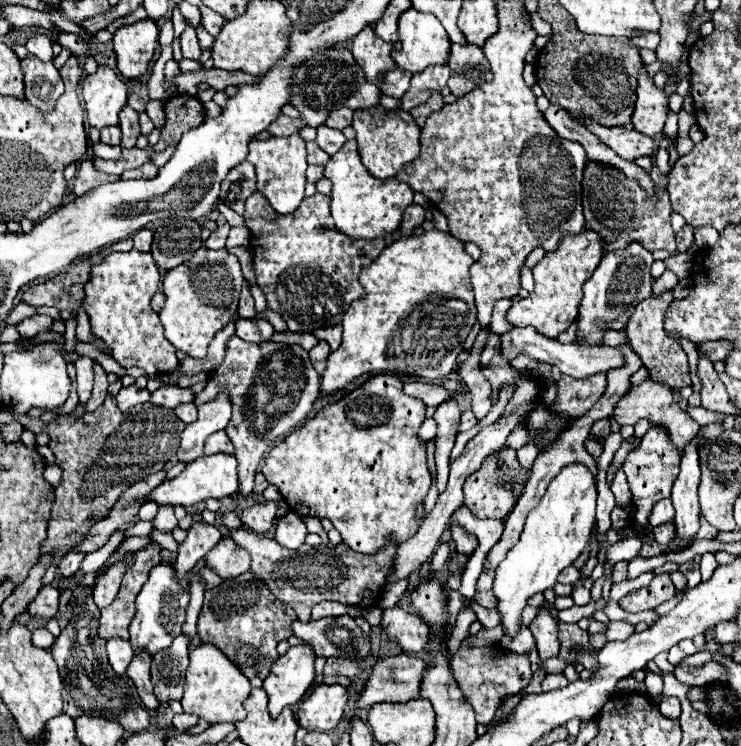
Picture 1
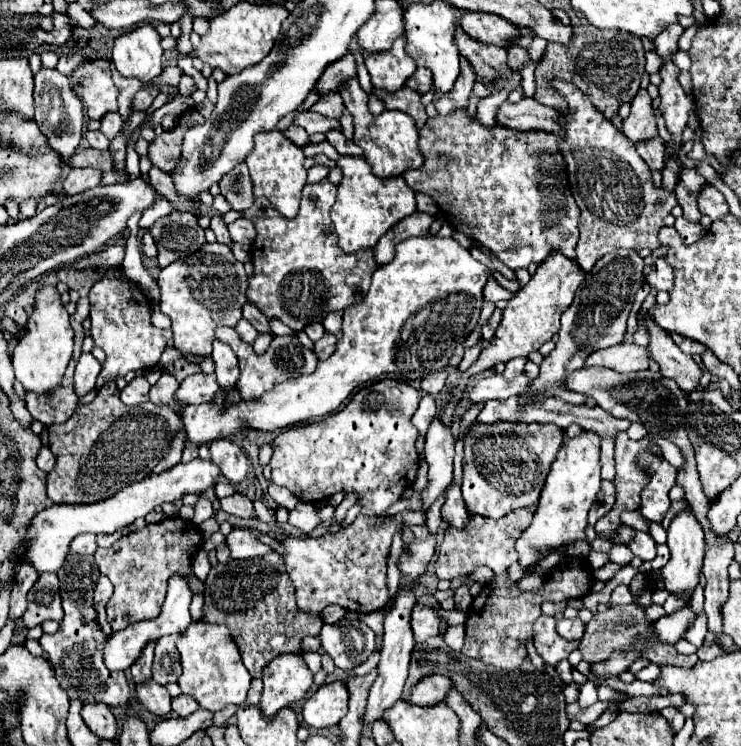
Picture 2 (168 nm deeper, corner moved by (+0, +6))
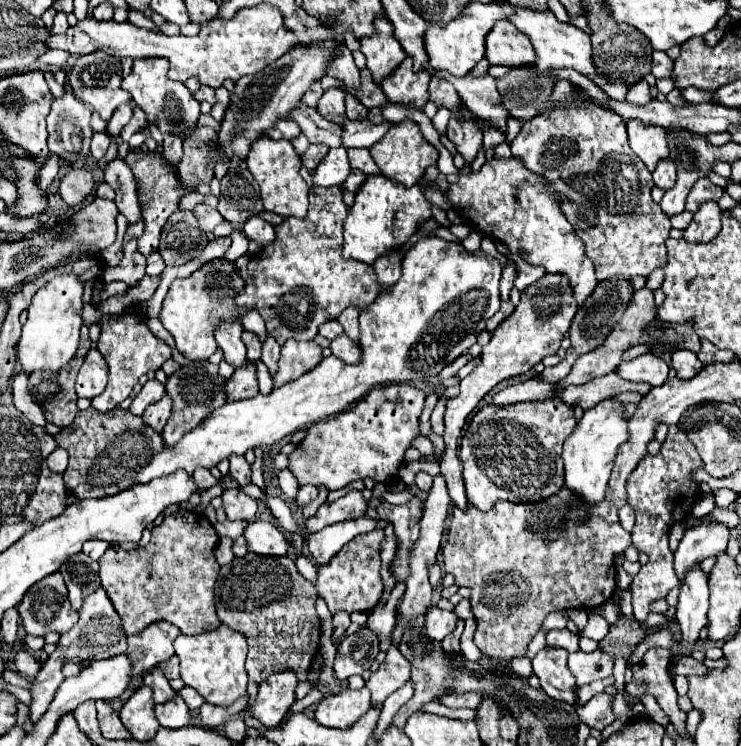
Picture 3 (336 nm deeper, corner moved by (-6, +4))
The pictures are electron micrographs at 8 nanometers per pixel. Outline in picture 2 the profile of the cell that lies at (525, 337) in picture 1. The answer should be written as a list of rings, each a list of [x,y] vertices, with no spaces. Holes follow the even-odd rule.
[[[631,342],[605,348],[605,350],[595,350],[587,360],[585,366],[601,366],[601,368],[611,368],[617,372],[639,372],[639,370],[649,370],[649,352],[643,346],[635,346]]]

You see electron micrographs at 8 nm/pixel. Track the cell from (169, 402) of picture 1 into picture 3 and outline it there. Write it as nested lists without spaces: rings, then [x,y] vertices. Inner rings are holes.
[[[249,364],[249,366],[241,366],[239,370],[235,370],[233,376],[225,380],[225,388],[227,388],[227,402],[235,402],[235,400],[245,400],[245,398],[257,396],[255,366]]]

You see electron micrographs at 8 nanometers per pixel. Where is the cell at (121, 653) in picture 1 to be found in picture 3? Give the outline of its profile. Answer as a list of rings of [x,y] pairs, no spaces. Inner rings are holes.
[[[153,622],[143,632],[127,638],[127,658],[131,660],[131,674],[141,676],[157,664],[169,660],[173,652],[173,640],[179,636],[179,628],[171,622]]]

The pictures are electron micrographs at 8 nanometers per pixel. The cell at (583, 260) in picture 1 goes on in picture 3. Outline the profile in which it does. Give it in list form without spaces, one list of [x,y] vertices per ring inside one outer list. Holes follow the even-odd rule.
[[[531,284],[521,292],[521,302],[519,306],[513,310],[513,314],[509,318],[505,318],[497,330],[491,334],[491,342],[481,350],[481,364],[467,376],[461,380],[461,392],[455,398],[447,400],[447,410],[445,410],[445,444],[447,444],[447,452],[441,460],[441,474],[447,480],[447,488],[449,488],[449,496],[453,500],[453,504],[467,512],[469,502],[465,496],[465,484],[463,484],[463,466],[461,460],[457,456],[457,442],[461,436],[461,430],[465,426],[467,416],[473,412],[473,408],[479,404],[479,400],[501,380],[511,378],[511,376],[519,376],[525,374],[533,368],[533,364],[537,364],[543,356],[547,354],[555,354],[559,350],[559,342],[561,336],[569,330],[569,324],[575,316],[577,310],[577,300],[571,292],[571,286],[563,286],[561,294],[555,296],[555,302],[549,302],[547,294],[539,294],[539,284]]]

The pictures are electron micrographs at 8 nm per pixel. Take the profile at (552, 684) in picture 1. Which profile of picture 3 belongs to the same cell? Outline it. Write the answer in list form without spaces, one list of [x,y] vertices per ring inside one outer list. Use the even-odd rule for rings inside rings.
[[[579,650],[579,652],[569,654],[569,670],[575,676],[577,684],[583,686],[583,684],[611,676],[613,660],[611,660],[611,656],[601,654],[597,650],[591,652],[591,654]]]

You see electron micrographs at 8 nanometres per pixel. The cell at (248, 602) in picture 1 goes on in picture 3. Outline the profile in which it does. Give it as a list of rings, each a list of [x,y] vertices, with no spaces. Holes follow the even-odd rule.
[[[249,552],[221,566],[215,586],[215,608],[223,624],[245,634],[249,644],[247,672],[261,684],[281,670],[295,670],[299,680],[307,680],[311,660],[319,652],[319,618],[315,612],[317,592],[305,580],[289,556],[257,556]]]

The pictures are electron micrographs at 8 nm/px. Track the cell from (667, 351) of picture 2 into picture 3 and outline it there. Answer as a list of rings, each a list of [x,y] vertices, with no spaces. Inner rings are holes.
[[[675,350],[671,354],[671,366],[675,368],[677,378],[691,378],[703,368],[703,364],[699,366],[699,358],[689,350]]]

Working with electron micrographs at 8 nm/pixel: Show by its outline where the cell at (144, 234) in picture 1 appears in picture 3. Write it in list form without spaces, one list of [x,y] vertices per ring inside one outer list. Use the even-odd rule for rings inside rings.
[[[155,250],[155,252],[151,252],[151,256],[147,256],[147,274],[149,276],[157,276],[157,274],[161,274],[165,270],[165,262],[163,262],[163,258],[161,258],[161,254]]]

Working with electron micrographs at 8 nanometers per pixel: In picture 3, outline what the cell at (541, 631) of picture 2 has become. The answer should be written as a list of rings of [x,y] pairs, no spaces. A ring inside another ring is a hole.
[[[545,646],[533,658],[533,672],[541,680],[541,688],[551,698],[573,704],[575,702],[575,696],[573,696],[575,678],[571,676],[567,668],[567,656],[569,652],[563,652],[563,648]]]

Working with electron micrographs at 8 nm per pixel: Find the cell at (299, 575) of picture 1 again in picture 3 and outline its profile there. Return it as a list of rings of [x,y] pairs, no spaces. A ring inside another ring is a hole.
[[[375,528],[367,534],[355,536],[327,564],[315,562],[315,568],[317,568],[315,590],[317,590],[317,596],[327,602],[331,614],[339,610],[345,610],[349,614],[351,612],[369,612],[379,604],[383,596],[383,582],[379,576],[383,542],[385,542],[385,532],[381,528]]]

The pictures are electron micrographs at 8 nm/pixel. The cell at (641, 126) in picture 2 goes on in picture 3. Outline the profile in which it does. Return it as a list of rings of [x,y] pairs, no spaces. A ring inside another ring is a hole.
[[[627,120],[627,134],[631,150],[645,162],[645,166],[653,172],[661,158],[667,158],[667,134],[665,128],[643,124],[641,120]]]

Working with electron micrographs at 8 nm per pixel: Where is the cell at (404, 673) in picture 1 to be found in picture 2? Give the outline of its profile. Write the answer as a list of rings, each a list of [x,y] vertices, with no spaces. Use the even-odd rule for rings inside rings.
[[[433,674],[429,678],[423,678],[411,694],[411,702],[413,704],[421,704],[421,706],[435,706],[439,702],[445,700],[447,692],[451,690],[451,682],[445,676]]]

